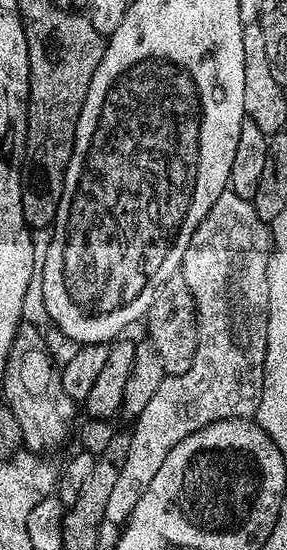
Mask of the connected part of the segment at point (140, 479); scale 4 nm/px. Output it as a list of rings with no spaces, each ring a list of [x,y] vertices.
[[[225,190],[218,202],[210,206],[198,230],[194,230],[190,246],[186,246],[186,254],[180,263],[179,275],[183,276],[186,286],[190,286],[190,294],[194,294],[196,303],[198,346],[194,350],[194,363],[190,370],[186,370],[186,374],[165,375],[162,386],[158,386],[154,393],[154,398],[146,402],[146,410],[142,410],[142,414],[135,417],[133,424],[136,425],[130,428],[129,452],[124,465],[121,466],[121,473],[118,474],[118,482],[107,501],[105,521],[108,524],[120,526],[127,521],[134,506],[138,506],[142,494],[146,494],[150,482],[154,482],[154,474],[158,474],[166,454],[170,454],[170,450],[174,450],[174,446],[178,446],[182,438],[219,420],[247,420],[255,417],[258,402],[262,398],[268,345],[268,267],[271,257],[271,227],[262,218],[258,218],[251,200],[243,200],[238,198],[238,194]]]

